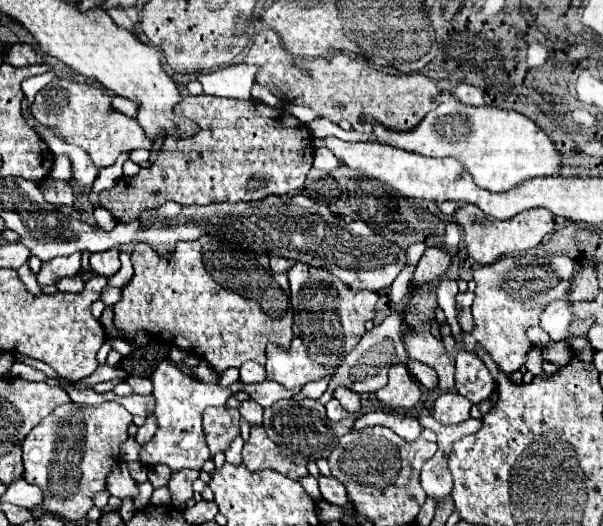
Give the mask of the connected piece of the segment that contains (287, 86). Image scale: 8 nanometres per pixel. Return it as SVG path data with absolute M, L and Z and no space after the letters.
M257 32L253 36L245 62L259 66L257 84L265 86L279 100L285 98L289 104L311 108L333 124L349 120L357 132L371 132L371 122L377 120L395 130L409 130L441 104L441 92L425 74L379 72L343 52L327 58L297 58L285 52L279 40L277 32Z

